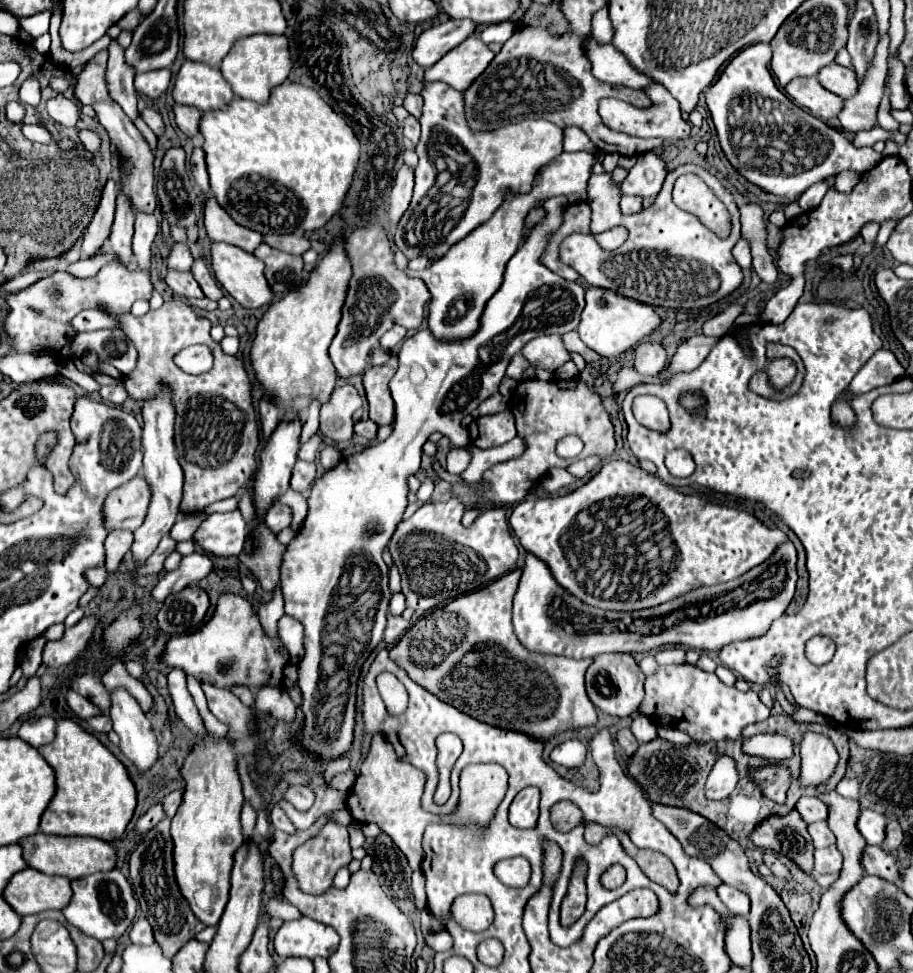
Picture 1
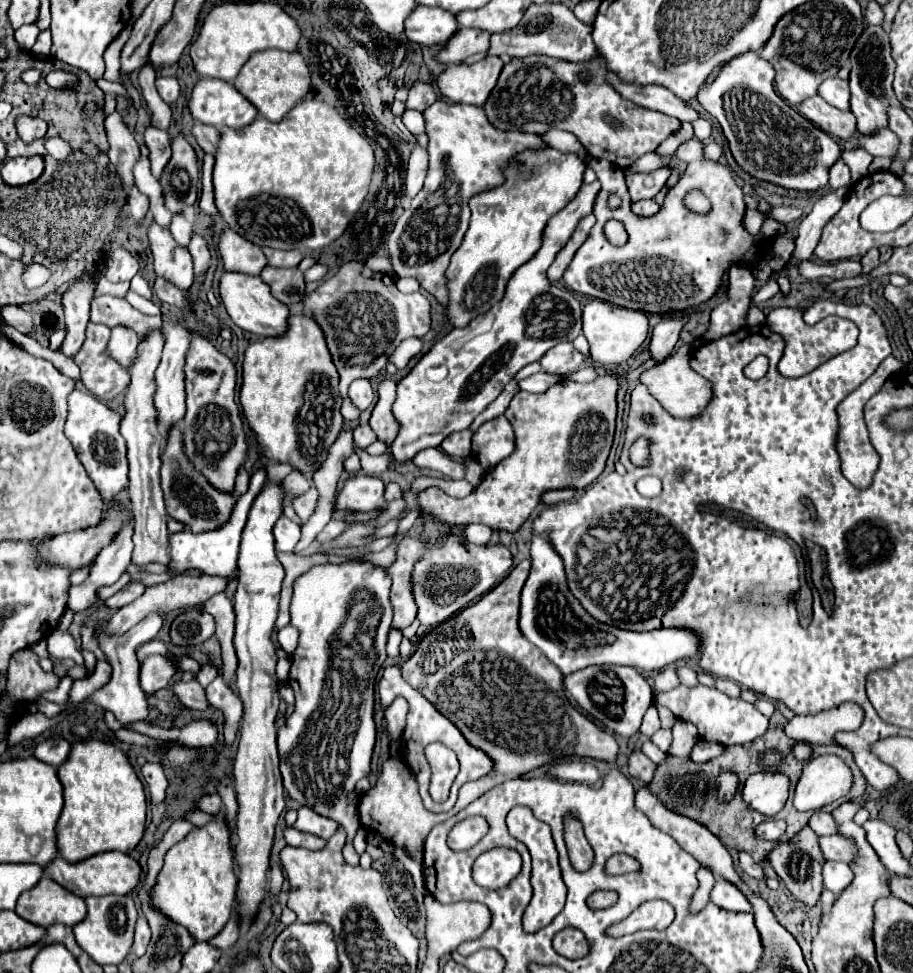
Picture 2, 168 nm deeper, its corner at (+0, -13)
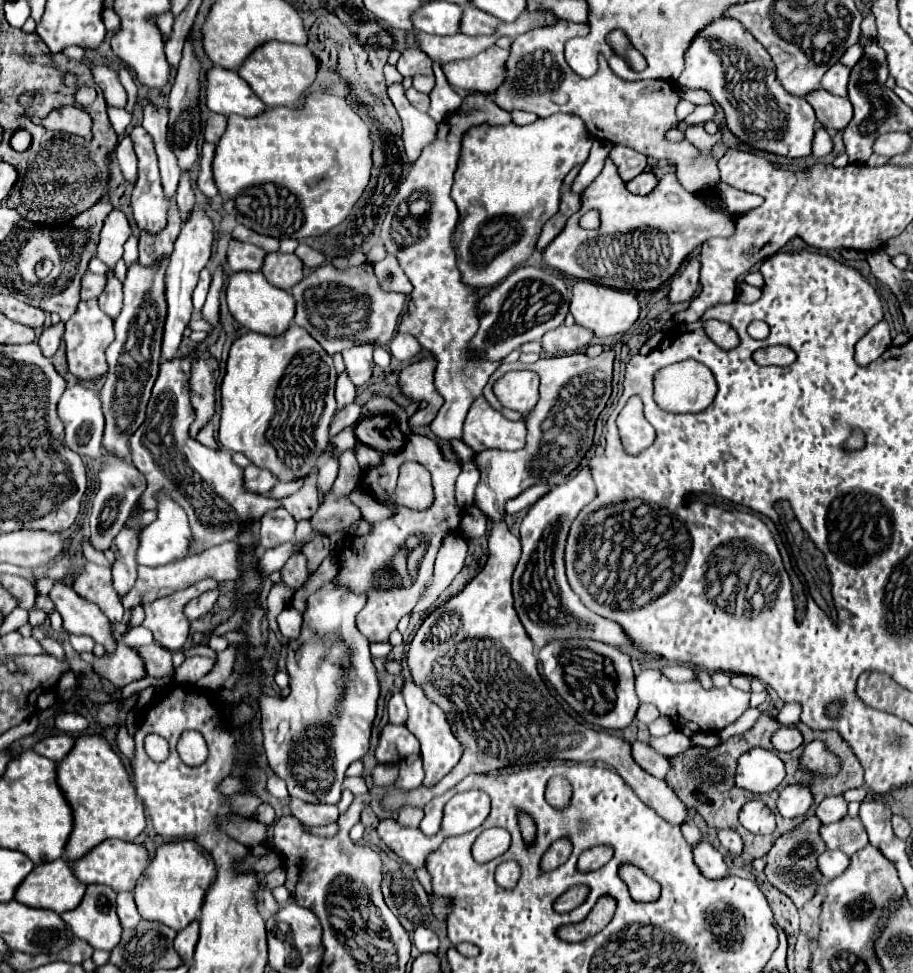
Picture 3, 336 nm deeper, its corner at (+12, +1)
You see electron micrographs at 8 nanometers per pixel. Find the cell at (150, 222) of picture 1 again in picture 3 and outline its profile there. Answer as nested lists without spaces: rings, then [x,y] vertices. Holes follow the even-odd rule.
[[[128,135],[120,139],[118,149],[116,149],[116,155],[118,155],[120,169],[122,169],[122,173],[124,173],[124,179],[126,179],[128,183],[136,183],[138,159],[136,159],[136,153],[134,153],[134,147],[132,147],[132,139],[130,139]]]

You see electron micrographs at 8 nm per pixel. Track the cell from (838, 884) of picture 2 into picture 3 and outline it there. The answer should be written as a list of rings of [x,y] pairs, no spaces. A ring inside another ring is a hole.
[[[824,851],[818,857],[818,867],[826,879],[842,875],[850,865],[850,857],[844,851]]]

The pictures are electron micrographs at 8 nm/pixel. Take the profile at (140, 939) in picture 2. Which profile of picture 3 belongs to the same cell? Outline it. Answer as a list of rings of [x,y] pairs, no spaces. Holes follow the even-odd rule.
[[[130,891],[126,893],[118,893],[118,917],[124,929],[134,929],[140,921],[140,915],[136,911],[136,903],[134,903],[134,895]]]

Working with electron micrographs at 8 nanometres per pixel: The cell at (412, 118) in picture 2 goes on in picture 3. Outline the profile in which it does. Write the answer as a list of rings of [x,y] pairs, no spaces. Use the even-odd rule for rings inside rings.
[[[410,87],[408,91],[406,91],[406,97],[408,97],[408,101],[418,109],[418,111],[428,111],[428,107],[430,107],[430,97],[426,95],[426,93],[420,93],[420,91],[416,91],[414,87]]]

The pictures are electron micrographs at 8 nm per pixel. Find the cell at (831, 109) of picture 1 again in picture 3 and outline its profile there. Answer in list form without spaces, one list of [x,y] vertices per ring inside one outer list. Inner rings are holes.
[[[824,89],[806,95],[806,101],[814,107],[816,119],[826,129],[842,131],[852,121],[852,103],[846,97],[836,97]]]

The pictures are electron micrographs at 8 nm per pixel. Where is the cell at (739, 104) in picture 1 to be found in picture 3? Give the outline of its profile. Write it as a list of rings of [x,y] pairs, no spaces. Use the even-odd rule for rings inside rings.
[[[732,17],[716,19],[700,31],[684,53],[684,71],[678,85],[712,93],[726,115],[730,131],[744,143],[784,157],[806,157],[812,151],[816,117],[812,105],[788,93],[778,77],[766,49]]]

